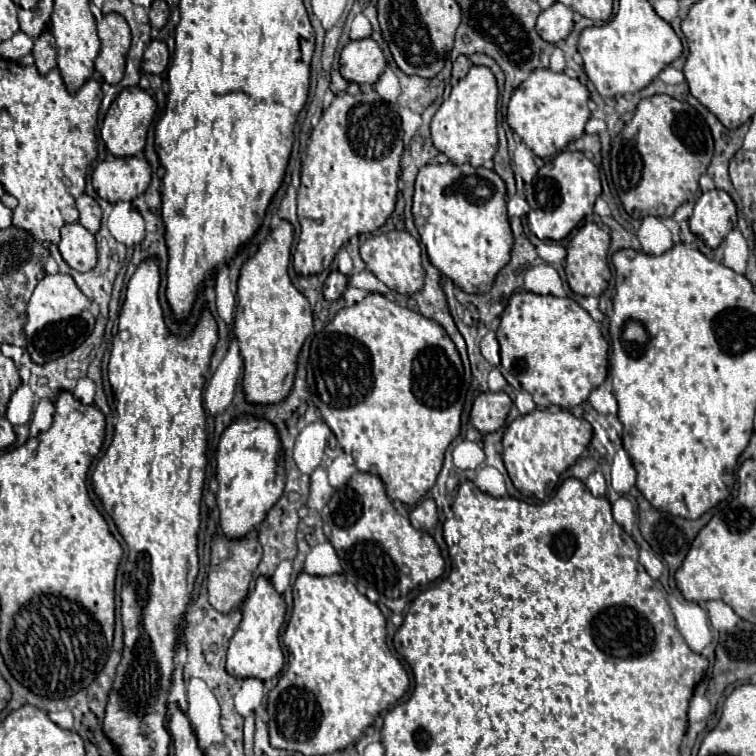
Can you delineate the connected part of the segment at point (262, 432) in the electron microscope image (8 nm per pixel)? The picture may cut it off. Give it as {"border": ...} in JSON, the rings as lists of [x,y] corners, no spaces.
{"border":[[[240,416],[230,424],[218,444],[216,452],[216,480],[220,484],[216,492],[216,504],[220,510],[220,528],[226,538],[246,538],[270,512],[270,508],[280,500],[284,492],[284,470],[282,470],[282,450],[274,426],[266,420],[256,420],[250,416]]]}

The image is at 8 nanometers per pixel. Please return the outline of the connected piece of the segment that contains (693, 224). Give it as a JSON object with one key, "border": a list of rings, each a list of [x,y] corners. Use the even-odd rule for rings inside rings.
{"border":[[[724,190],[704,192],[690,220],[690,230],[710,248],[716,248],[736,224],[736,204]]]}

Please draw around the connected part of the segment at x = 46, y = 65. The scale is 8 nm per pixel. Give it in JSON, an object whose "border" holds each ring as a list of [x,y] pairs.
{"border":[[[42,32],[34,40],[34,58],[36,58],[36,68],[40,74],[48,74],[52,68],[56,68],[56,46],[54,46],[54,36],[50,32]]]}

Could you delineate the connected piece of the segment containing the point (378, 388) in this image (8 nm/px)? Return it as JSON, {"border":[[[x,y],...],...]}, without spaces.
{"border":[[[368,294],[362,302],[350,306],[350,308],[342,308],[334,316],[334,320],[322,332],[316,334],[316,338],[312,340],[310,358],[308,358],[308,366],[306,368],[308,368],[308,386],[310,386],[312,402],[320,410],[324,422],[330,426],[334,436],[338,438],[338,444],[342,446],[342,450],[352,454],[354,466],[360,472],[368,472],[368,474],[380,476],[384,486],[386,486],[386,494],[392,500],[400,500],[406,506],[418,504],[422,500],[422,496],[434,486],[434,482],[436,482],[436,478],[438,478],[438,474],[442,470],[444,452],[450,446],[450,442],[456,440],[456,436],[460,432],[460,414],[462,414],[462,406],[464,406],[464,398],[466,398],[466,380],[464,380],[462,360],[460,360],[460,354],[458,354],[454,342],[448,338],[448,334],[444,334],[444,328],[438,322],[432,322],[430,318],[424,318],[418,312],[412,312],[408,308],[398,306],[396,302],[388,300],[382,294]]]}

